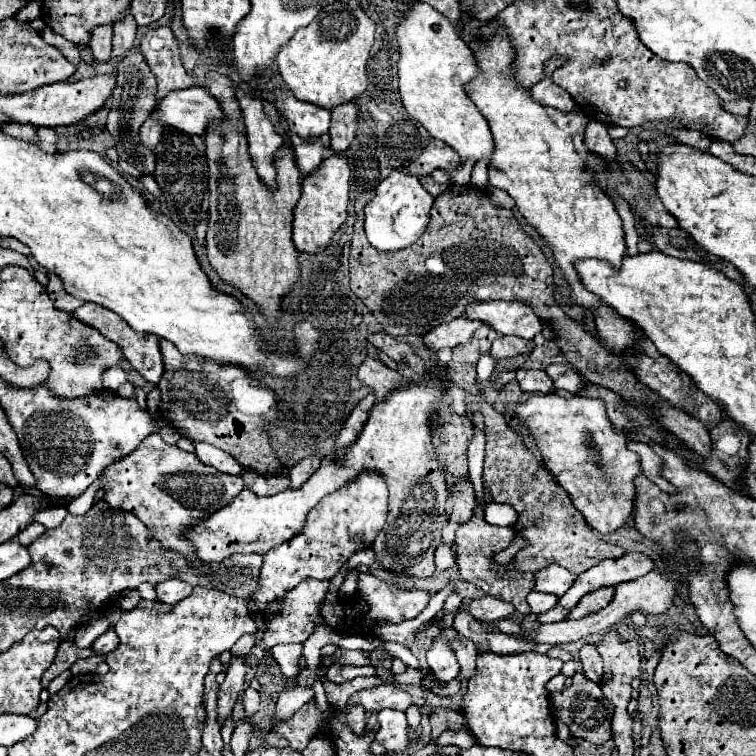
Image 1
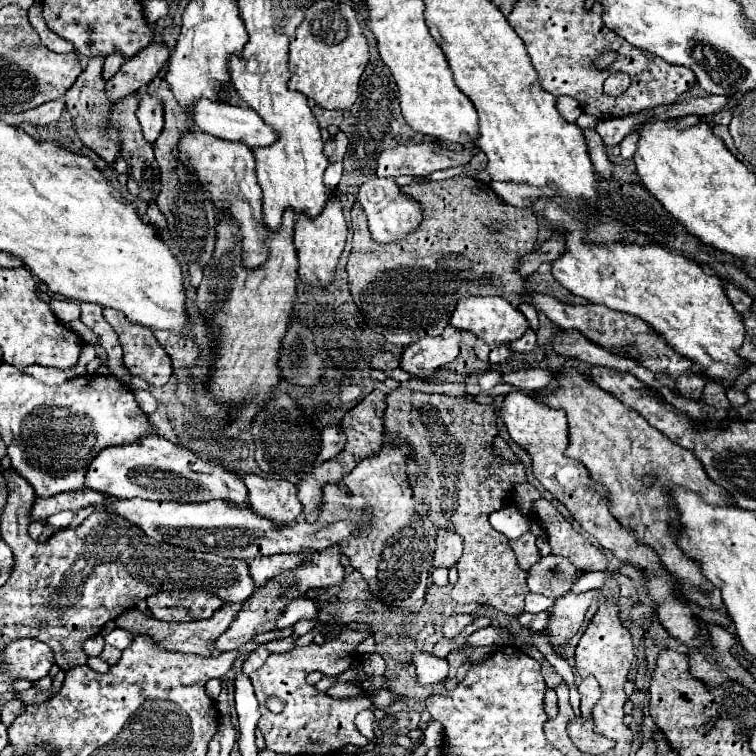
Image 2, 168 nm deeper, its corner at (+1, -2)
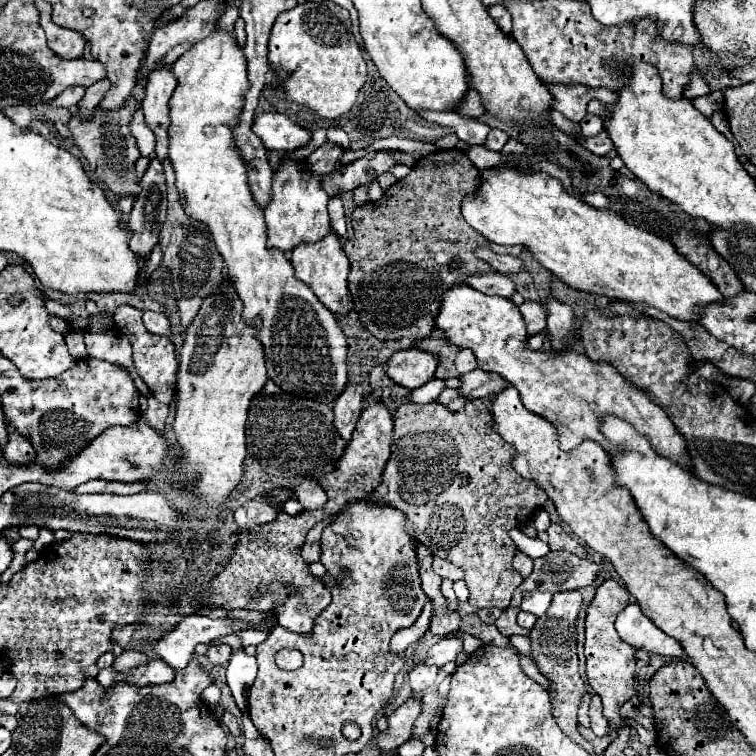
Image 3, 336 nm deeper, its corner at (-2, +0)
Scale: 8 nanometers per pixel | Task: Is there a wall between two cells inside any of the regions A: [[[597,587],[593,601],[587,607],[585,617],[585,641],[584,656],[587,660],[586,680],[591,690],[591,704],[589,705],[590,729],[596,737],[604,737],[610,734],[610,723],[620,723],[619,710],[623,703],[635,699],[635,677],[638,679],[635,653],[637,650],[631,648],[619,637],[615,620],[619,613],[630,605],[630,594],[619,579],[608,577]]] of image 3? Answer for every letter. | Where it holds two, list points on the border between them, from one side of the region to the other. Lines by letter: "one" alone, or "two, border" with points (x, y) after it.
A: two, border (591, 693), (595, 693), (599, 698), (602, 714), (610, 722)

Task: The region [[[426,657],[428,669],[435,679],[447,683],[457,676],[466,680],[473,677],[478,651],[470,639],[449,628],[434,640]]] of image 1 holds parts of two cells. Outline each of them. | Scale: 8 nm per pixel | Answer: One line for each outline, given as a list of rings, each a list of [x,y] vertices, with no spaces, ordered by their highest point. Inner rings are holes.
[[[454,628],[442,632],[427,651],[426,662],[435,679],[447,683],[459,676],[460,667],[455,652],[448,646],[448,640],[455,635]]]
[[[455,634],[453,638],[448,640],[448,646],[455,652],[460,667],[459,679],[468,680],[473,677],[476,672],[476,659],[478,657],[475,644],[461,634]]]

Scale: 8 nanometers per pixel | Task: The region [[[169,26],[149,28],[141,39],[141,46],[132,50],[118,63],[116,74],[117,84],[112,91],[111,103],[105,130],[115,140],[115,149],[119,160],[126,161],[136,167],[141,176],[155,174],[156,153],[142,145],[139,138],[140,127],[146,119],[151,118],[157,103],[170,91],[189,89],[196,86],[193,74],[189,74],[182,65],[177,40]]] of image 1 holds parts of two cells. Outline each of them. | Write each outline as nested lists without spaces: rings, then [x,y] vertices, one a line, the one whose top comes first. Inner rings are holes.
[[[169,26],[149,28],[145,35],[142,36],[141,46],[138,48],[140,53],[143,54],[149,70],[152,70],[153,76],[156,77],[157,103],[162,98],[165,98],[166,94],[170,93],[170,91],[189,89],[197,85],[193,74],[189,74],[181,63],[182,60],[177,45],[178,41],[173,34]]]
[[[137,48],[128,53],[118,63],[116,74],[117,84],[115,84],[115,88],[112,91],[113,103],[111,103],[106,123],[103,124],[103,127],[111,133],[111,137],[115,140],[114,148],[117,151],[119,160],[126,161],[136,167],[141,176],[154,176],[156,153],[154,149],[148,149],[145,145],[142,145],[141,138],[139,138],[139,130],[143,126],[143,122],[151,118],[151,114],[153,114],[157,106],[156,77],[153,76],[152,70],[149,70],[143,54]]]

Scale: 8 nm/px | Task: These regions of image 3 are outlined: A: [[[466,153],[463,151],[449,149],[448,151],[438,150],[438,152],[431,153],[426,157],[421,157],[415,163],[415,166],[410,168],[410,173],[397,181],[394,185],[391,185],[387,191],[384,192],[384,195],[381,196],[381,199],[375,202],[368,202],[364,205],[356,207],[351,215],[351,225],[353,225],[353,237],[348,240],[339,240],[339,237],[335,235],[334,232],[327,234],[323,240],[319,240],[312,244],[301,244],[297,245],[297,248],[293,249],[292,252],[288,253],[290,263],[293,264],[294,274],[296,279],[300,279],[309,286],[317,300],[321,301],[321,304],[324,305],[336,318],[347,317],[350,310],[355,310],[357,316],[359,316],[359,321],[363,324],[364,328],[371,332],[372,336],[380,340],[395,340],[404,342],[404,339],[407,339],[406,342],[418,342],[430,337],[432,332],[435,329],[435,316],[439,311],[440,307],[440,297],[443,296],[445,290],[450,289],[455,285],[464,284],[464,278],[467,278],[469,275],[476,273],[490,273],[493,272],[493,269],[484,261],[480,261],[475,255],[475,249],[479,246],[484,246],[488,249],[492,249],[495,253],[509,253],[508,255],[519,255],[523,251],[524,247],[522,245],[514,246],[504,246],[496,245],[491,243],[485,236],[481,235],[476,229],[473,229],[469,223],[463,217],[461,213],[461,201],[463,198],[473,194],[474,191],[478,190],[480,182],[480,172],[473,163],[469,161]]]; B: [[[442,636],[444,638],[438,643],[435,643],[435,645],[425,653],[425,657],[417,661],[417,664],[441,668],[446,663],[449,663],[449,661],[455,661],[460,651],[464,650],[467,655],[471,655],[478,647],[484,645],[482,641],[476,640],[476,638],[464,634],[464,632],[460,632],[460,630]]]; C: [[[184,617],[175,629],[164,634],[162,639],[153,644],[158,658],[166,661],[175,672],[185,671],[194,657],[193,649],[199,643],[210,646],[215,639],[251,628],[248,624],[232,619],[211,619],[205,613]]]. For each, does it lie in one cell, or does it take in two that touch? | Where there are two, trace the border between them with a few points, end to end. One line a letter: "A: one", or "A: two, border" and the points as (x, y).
A: two, border (343, 241), (342, 250), (349, 261), (347, 289), (353, 308)
B: two, border (444, 638), (457, 637), (462, 643), (463, 649)
C: one

